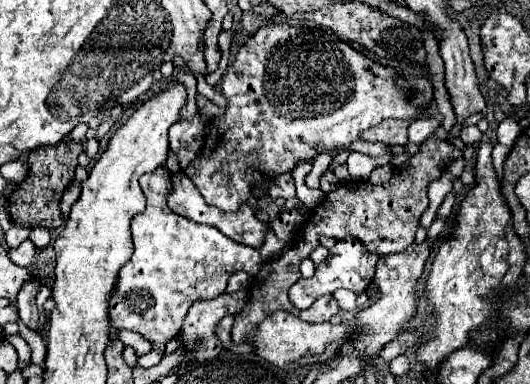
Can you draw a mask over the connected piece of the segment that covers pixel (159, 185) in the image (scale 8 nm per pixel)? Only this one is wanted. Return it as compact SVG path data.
M161 166L145 176L141 176L141 188L147 196L147 208L137 214L131 222L133 228L133 256L125 264L125 268L119 270L119 286L115 288L111 302L109 302L109 318L113 328L127 328L133 332L139 332L147 336L147 340L155 346L151 354L145 356L145 368L151 368L161 362L165 344L175 338L181 330L181 324L185 320L185 314L189 312L191 304L199 298L217 298L219 294L225 292L227 280L233 272L247 272L249 276L255 276L263 264L261 254L257 248L249 248L245 244L233 242L227 236L223 236L217 228L213 226L203 226L191 220L185 220L177 216L169 206L165 196L171 190L171 172Z

